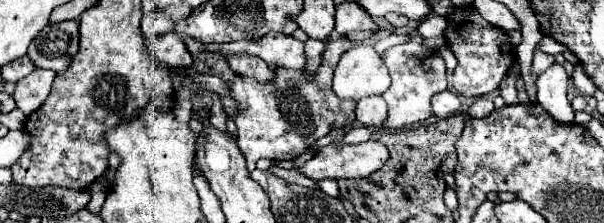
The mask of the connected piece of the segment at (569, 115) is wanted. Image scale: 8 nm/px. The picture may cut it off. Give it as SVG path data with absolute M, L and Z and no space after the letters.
M554 63L537 79L537 101L549 115L555 115L557 121L571 123L575 121L575 111L567 99L567 87L569 83L563 66Z

